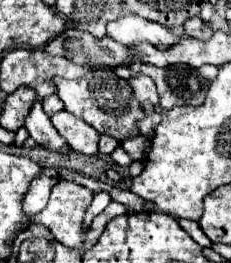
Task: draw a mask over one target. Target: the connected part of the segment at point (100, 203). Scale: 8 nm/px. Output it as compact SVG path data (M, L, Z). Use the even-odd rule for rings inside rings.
M104 191L95 194L91 205L87 209L87 212L85 214L85 218L83 221L83 226L85 226L85 228L89 229L93 218L103 212L105 208L109 205L109 197L109 193Z

